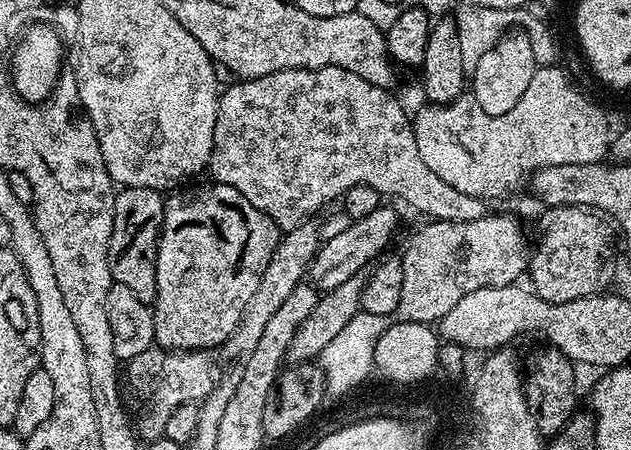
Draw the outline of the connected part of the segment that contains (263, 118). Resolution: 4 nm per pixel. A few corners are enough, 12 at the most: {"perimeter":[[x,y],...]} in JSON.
{"perimeter":[[341,67],[225,86],[207,170],[281,232],[354,185],[429,220],[485,204]]}

